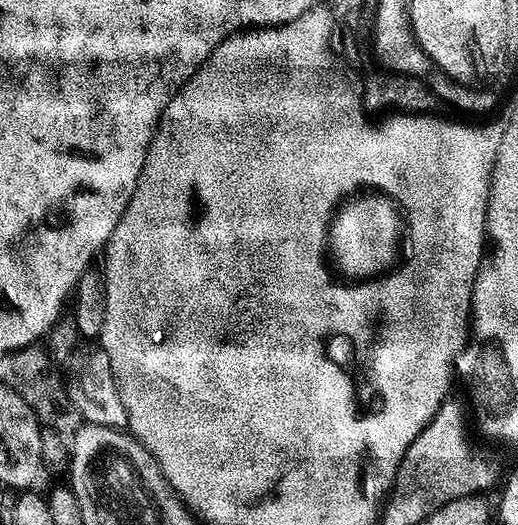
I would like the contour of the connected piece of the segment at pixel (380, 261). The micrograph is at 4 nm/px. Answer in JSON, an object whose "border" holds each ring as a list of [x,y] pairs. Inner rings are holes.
{"border":[[[376,194],[360,197],[345,201],[335,211],[328,228],[326,246],[331,261],[334,266],[336,261],[335,269],[340,269],[348,280],[368,280],[383,275],[397,261],[402,250],[402,214],[398,206],[396,211],[390,199],[379,198]]]}

